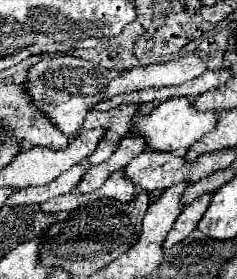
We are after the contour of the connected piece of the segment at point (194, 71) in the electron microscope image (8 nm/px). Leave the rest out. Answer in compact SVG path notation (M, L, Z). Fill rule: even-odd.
M191 55L183 57L179 61L171 63L159 63L159 65L147 65L147 67L133 67L127 71L111 71L111 69L101 69L95 63L89 61L89 65L33 65L29 69L27 81L23 83L29 97L33 97L33 103L41 113L49 117L57 127L61 127L61 133L67 137L73 135L77 129L81 129L85 113L99 101L111 99L121 93L129 91L141 91L149 87L167 87L167 85L179 85L185 81L191 81L199 77L207 65Z

